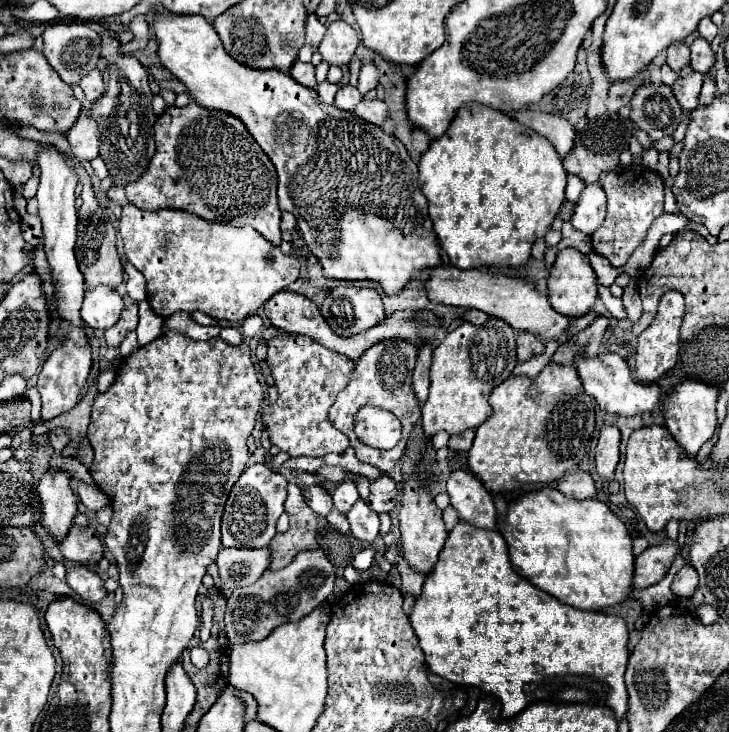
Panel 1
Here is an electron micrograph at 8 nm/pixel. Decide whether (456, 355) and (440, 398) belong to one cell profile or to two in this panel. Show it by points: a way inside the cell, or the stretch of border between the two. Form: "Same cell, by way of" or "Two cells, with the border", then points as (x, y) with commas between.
Same cell, by way of (437, 377)

